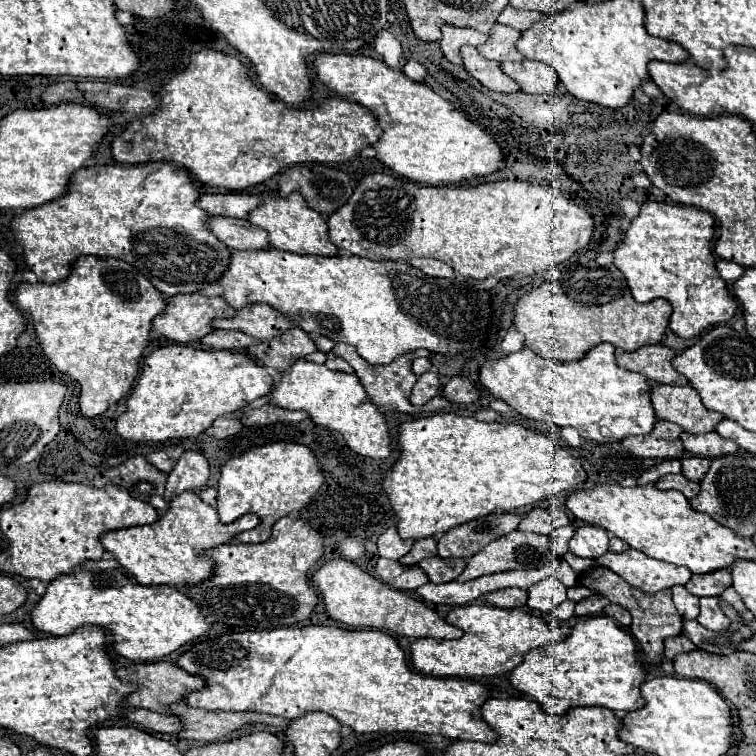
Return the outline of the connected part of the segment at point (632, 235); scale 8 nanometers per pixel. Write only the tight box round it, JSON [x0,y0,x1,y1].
[613,201,737,339]

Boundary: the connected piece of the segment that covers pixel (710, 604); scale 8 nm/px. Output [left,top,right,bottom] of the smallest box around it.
[697,597,729,631]

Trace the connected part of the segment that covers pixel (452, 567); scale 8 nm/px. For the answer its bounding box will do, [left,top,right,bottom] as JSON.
[419,557,465,583]

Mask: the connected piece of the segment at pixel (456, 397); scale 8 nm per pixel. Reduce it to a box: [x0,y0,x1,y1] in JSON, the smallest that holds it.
[441,375,479,403]

